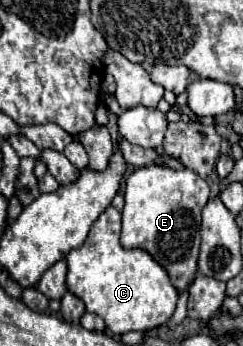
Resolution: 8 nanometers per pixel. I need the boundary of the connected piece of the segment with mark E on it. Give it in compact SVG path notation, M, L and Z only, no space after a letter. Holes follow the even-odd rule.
M163 165L139 167L125 179L125 207L121 211L121 247L145 249L169 275L173 287L183 293L197 277L199 259L199 227L201 211L209 199L209 185L191 169L169 169ZM171 193L181 193L179 201L171 199Z

